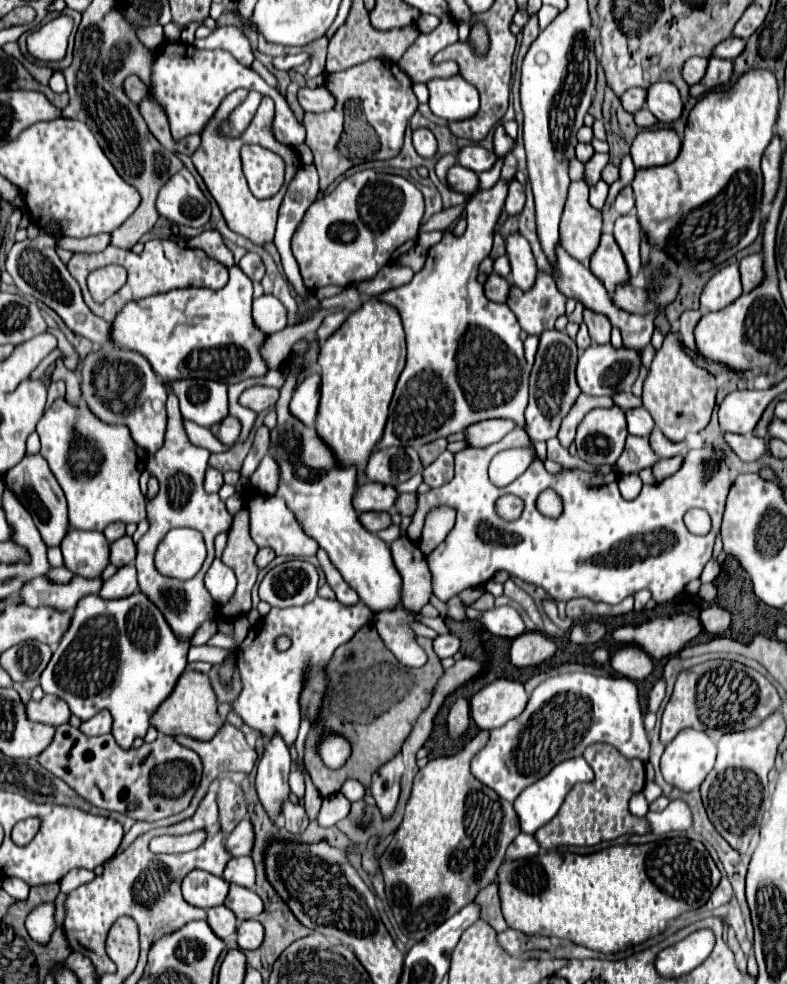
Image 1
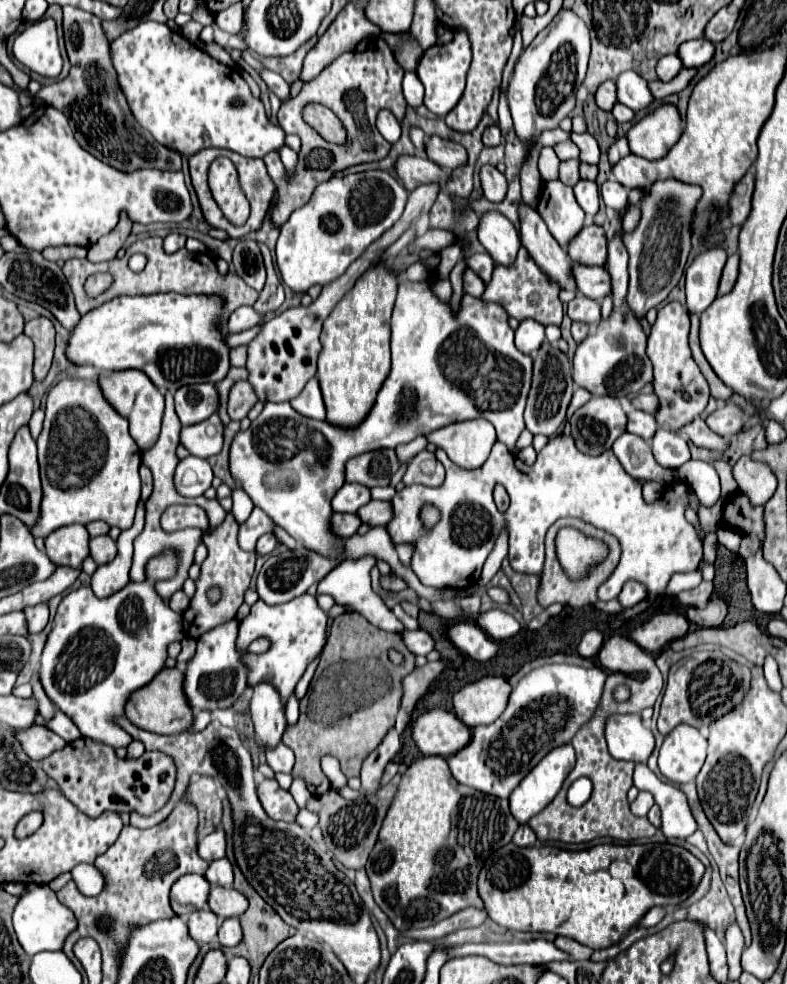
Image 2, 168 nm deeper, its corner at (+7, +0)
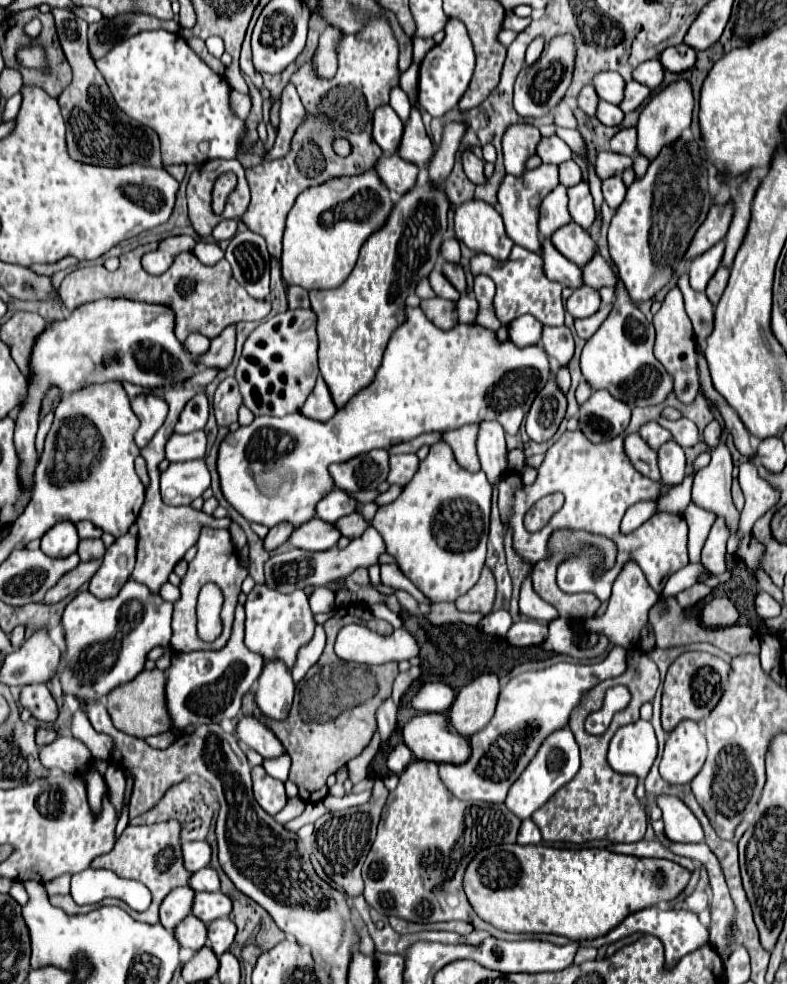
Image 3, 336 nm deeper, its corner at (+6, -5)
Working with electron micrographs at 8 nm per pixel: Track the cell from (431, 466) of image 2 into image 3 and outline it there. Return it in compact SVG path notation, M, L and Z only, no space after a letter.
M392 455L388 481L404 487L408 485L408 481L412 481L418 467L420 467L420 459L416 455Z

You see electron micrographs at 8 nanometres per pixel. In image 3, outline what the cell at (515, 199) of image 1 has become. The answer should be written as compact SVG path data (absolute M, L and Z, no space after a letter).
M464 151L462 161L464 161L464 173L474 185L484 185L488 181L484 175L484 161L478 159L472 151Z

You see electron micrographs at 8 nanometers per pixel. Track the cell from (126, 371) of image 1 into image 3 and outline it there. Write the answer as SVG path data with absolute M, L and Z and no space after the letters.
M152 393L136 395L130 401L130 405L132 405L132 411L136 413L136 417L140 419L140 429L136 431L134 441L142 449L152 441L156 431L162 427L164 419L168 415L168 405L160 395L152 395Z

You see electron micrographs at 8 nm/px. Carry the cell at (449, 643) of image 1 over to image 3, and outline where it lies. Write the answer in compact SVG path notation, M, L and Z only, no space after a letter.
M346 625L336 639L336 655L340 659L364 665L408 661L418 657L418 653L420 645L406 629L396 629L390 637L382 637L362 625Z

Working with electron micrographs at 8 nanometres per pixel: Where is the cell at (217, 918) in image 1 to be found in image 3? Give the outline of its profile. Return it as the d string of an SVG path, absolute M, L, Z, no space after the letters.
M188 915L176 929L176 939L180 943L180 962L181 966L187 963L193 955L206 945L208 939L208 927L204 921L200 921L194 915Z

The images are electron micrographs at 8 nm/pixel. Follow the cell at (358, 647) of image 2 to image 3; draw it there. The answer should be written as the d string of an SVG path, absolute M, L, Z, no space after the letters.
M352 603L346 607L340 607L338 613L324 623L326 629L326 649L318 663L310 667L306 679L302 679L296 685L294 705L290 711L290 717L282 723L260 717L260 711L254 703L254 695L248 693L242 701L242 713L250 717L258 717L258 721L266 723L268 729L282 741L282 745L288 749L288 755L292 759L290 767L290 781L298 785L300 797L306 803L322 801L326 797L326 777L330 773L336 773L340 767L344 767L350 759L358 757L366 745L372 741L378 725L376 725L376 711L378 707L392 695L392 683L396 679L398 663L384 663L384 665L352 665L348 661L340 661L336 657L332 645L336 641L336 633L350 623L364 625L372 631L378 631L380 635L386 635L392 631L392 625L376 619L370 609L362 603Z

